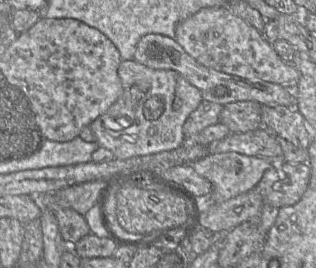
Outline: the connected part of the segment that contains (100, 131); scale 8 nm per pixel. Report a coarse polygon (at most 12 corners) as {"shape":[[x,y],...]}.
{"shape":[[122,60],[119,119],[89,125],[117,159],[170,151],[203,100],[176,71]]}

